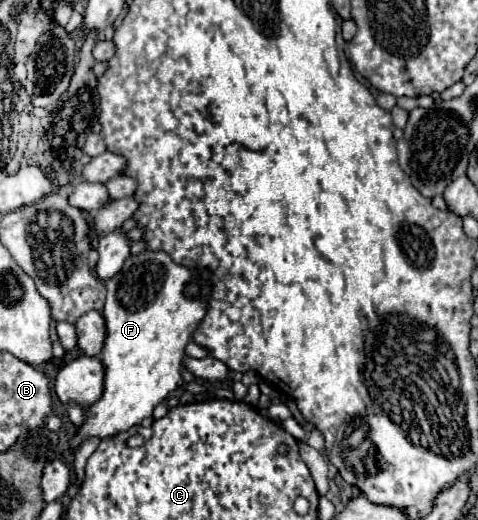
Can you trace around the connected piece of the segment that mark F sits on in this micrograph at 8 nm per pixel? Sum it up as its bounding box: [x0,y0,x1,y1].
[70,250,212,446]

